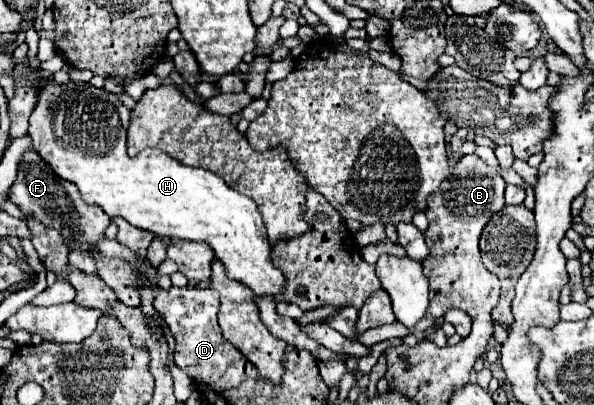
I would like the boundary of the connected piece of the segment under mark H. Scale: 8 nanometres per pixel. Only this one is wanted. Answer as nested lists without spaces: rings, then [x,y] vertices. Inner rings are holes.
[[[53,79],[39,93],[39,101],[35,111],[29,117],[29,135],[33,139],[33,149],[51,165],[51,169],[65,181],[71,181],[81,191],[87,203],[99,205],[109,217],[123,217],[137,229],[149,231],[159,237],[183,239],[183,241],[203,241],[207,243],[215,257],[221,259],[227,277],[247,285],[257,297],[267,295],[275,297],[285,291],[285,275],[281,269],[273,265],[271,257],[271,243],[267,239],[267,231],[263,227],[257,203],[241,195],[239,191],[231,189],[219,175],[189,167],[179,163],[177,159],[169,157],[157,149],[143,149],[139,155],[129,157],[125,147],[127,127],[129,127],[131,111],[117,99],[117,95],[97,89],[89,83],[75,83],[69,81],[67,85],[57,85]]]

